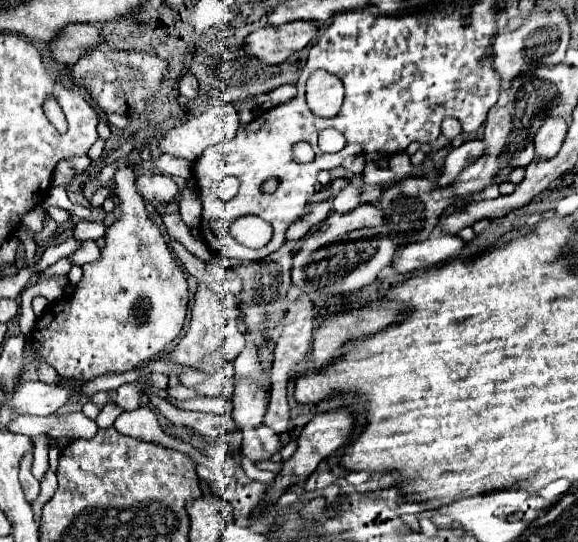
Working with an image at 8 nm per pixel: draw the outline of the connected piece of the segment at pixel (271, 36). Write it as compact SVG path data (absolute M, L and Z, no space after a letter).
M293 21L291 25L279 25L275 29L259 27L243 41L245 55L255 57L263 65L281 65L295 51L307 47L307 43L317 35L317 27L305 21Z

